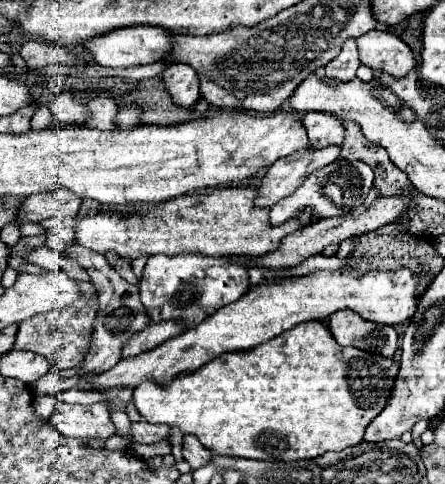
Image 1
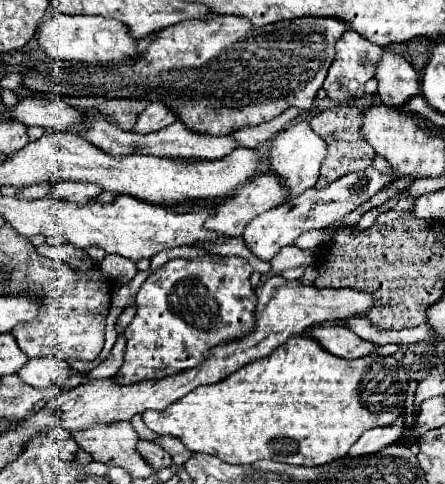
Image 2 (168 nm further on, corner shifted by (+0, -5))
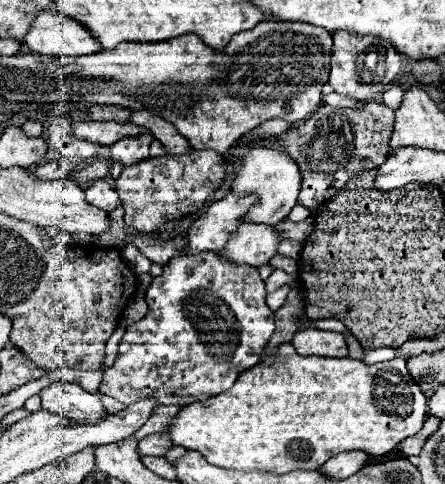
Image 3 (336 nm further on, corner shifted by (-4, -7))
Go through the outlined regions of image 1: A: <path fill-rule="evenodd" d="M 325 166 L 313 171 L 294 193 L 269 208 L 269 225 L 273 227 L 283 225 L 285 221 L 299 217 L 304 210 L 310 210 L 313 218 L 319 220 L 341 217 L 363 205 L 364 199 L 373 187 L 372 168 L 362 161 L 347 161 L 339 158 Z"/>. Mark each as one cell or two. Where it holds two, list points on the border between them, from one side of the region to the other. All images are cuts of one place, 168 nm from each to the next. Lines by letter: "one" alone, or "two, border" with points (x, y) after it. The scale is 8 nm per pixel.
A: one

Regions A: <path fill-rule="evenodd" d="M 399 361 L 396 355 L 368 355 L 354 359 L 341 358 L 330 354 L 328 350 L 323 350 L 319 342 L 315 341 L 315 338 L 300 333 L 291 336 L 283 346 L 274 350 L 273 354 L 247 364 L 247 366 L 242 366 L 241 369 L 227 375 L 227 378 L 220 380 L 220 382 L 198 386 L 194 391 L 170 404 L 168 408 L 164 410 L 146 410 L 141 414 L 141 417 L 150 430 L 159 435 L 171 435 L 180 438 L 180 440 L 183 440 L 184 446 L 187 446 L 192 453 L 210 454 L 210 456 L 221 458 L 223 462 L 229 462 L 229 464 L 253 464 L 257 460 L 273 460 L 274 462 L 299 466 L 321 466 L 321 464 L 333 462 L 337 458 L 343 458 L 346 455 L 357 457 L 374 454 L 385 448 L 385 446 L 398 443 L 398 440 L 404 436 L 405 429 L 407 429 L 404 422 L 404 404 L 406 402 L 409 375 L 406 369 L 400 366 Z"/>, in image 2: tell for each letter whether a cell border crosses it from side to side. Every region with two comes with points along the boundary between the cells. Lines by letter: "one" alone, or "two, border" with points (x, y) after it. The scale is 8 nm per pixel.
A: two, border (403, 415), (400, 414), (387, 425), (368, 429), (349, 448), (349, 454)

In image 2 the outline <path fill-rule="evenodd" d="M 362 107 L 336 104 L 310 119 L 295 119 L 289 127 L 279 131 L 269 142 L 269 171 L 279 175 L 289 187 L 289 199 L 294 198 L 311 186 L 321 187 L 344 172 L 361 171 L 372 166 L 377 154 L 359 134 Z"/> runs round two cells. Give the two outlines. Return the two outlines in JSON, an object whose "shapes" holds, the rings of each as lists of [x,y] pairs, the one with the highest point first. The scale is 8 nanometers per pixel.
{"shapes":[[[[347,102],[345,104],[336,104],[331,108],[326,108],[323,112],[310,119],[311,126],[314,132],[317,132],[320,137],[327,144],[327,156],[322,162],[320,169],[320,176],[315,183],[316,187],[321,187],[325,183],[330,183],[334,179],[341,178],[344,172],[347,171],[361,171],[372,166],[372,160],[377,154],[374,149],[363,140],[359,134],[359,126],[361,126],[361,111],[362,107],[350,106]]],[[[306,118],[295,119],[289,127],[275,134],[275,137],[269,142],[270,145],[272,145],[270,155],[267,154],[268,170],[279,175],[287,184],[289,199],[306,191],[311,186],[315,186],[328,150],[326,142],[317,132],[314,132],[310,121],[306,120]]]]}

